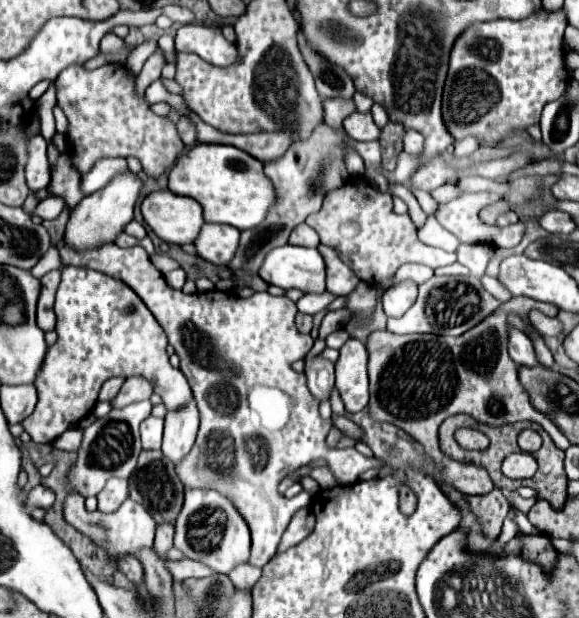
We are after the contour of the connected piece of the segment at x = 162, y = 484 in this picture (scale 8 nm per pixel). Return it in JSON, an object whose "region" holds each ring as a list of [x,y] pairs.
{"region":[[[143,450],[141,452],[139,464],[137,464],[135,472],[129,476],[129,494],[135,502],[143,504],[151,512],[151,516],[155,518],[157,524],[167,522],[167,520],[175,522],[179,508],[183,506],[183,482],[175,474],[171,460],[167,460],[161,454],[161,450],[153,450],[153,452]]]}

